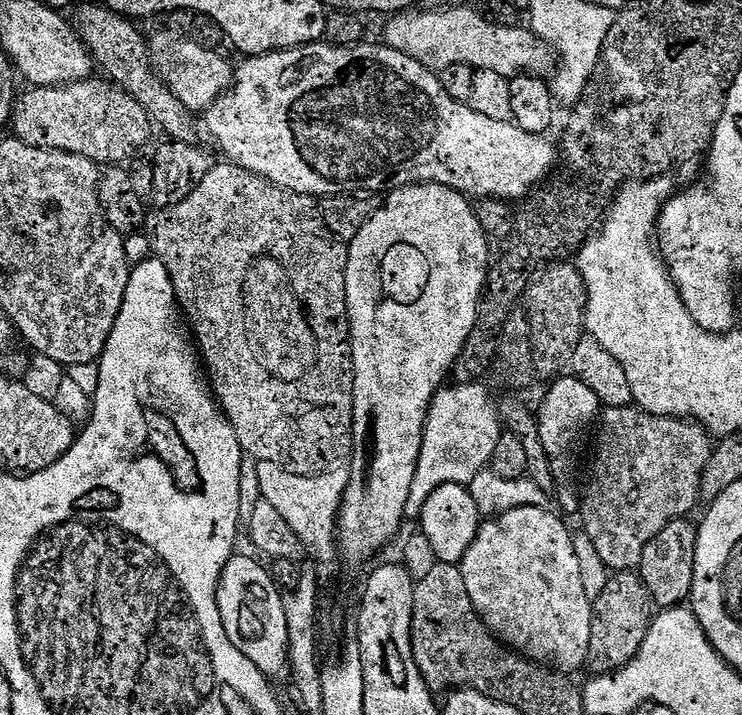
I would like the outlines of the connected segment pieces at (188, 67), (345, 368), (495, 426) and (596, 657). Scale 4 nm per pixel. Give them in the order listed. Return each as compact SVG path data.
M160 32L150 40L150 59L156 75L164 81L178 102L185 104L189 110L207 110L219 96L224 95L234 83L233 65L224 64L216 52L195 44L192 40L183 40L180 36L171 36Z
M220 162L220 165L209 167L206 178L202 178L202 182L194 191L191 192L182 202L178 202L173 208L162 208L155 213L156 221L152 224L152 244L156 247L154 252L155 259L162 262L162 266L166 266L166 270L170 274L170 282L174 282L174 294L176 295L176 303L180 305L180 311L186 317L187 323L190 325L190 331L194 337L195 343L198 345L199 355L202 357L203 367L206 369L207 379L210 381L210 387L224 413L228 417L228 423L231 424L234 434L238 438L241 449L251 459L257 462L274 462L278 466L282 466L290 474L298 474L299 476L321 476L322 474L330 474L338 469L345 467L352 459L352 411L354 410L354 370L352 369L352 342L348 331L348 303L346 302L346 266L348 265L348 250L341 241L337 240L331 232L328 231L323 222L319 219L304 220L304 212L317 211L318 204L313 197L303 196L297 192L291 192L285 188L279 188L276 184L271 184L268 180L263 180L261 176L255 176L253 172L247 172L245 168L240 168L236 164Z
M459 384L453 392L437 392L434 401L436 408L428 408L418 470L414 474L414 486L410 486L408 516L412 518L419 517L426 506L426 498L430 498L438 486L468 486L480 471L487 469L492 463L494 446L498 446L502 434L502 425L493 420L484 389L476 384Z
M639 571L612 572L609 575L605 590L594 602L590 650L586 665L592 676L617 672L636 657L648 633L650 615L648 616L647 604L650 604L650 600L644 591Z

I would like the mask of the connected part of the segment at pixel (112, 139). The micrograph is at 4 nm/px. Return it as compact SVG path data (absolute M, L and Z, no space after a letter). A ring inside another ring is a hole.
M94 76L78 83L61 84L58 88L32 86L27 90L29 92L19 93L10 121L11 135L26 142L26 146L78 154L80 157L90 158L98 166L116 166L133 159L138 149L151 139L150 132L153 132L154 125L147 110L127 91L107 79Z

